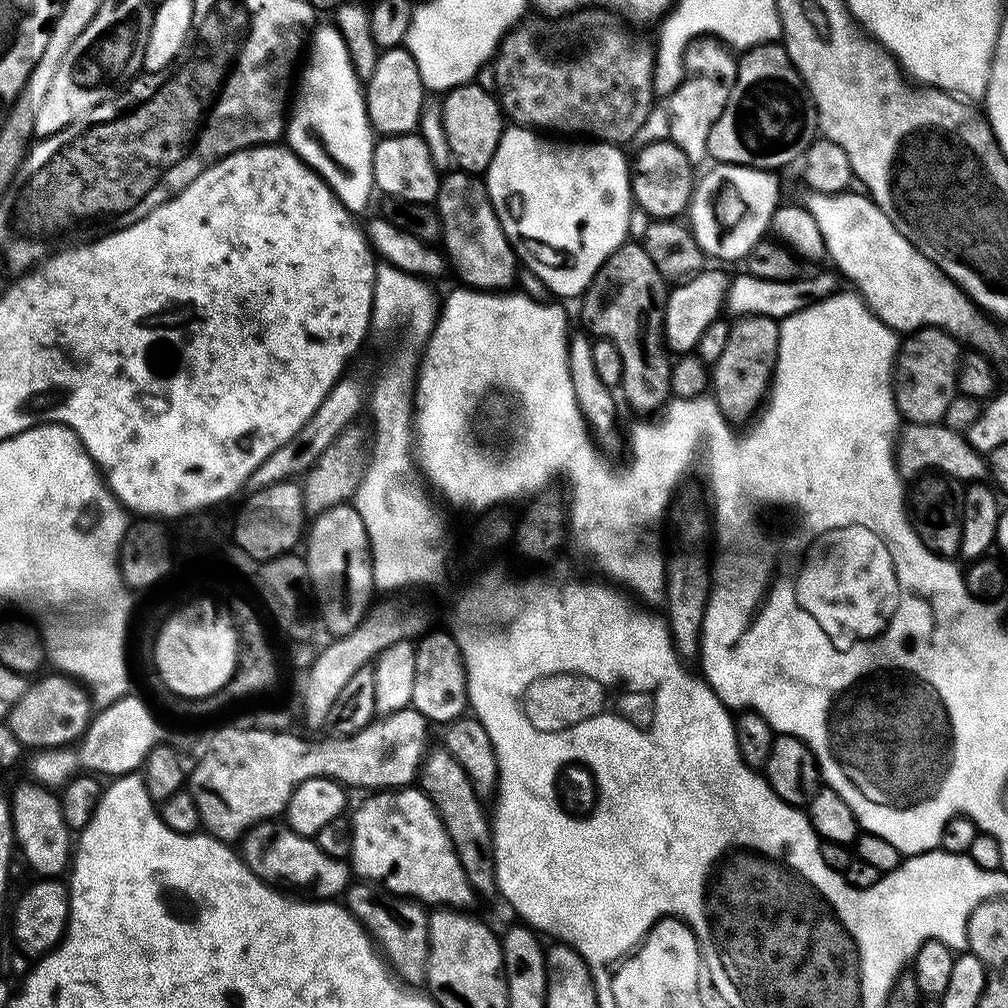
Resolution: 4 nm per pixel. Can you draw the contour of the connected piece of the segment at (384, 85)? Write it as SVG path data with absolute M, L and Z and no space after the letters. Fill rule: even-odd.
M407 47L387 48L380 52L378 62L374 66L374 70L370 74L370 78L366 81L366 91L364 94L364 105L368 111L368 121L372 123L373 133L385 136L407 136L415 133L420 127L421 116L425 112L426 89L422 78L418 74L418 62L414 62L414 58L408 53Z

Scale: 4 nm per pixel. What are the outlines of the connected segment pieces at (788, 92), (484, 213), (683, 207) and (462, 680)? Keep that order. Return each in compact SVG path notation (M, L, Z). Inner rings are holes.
M783 43L755 44L737 59L736 81L730 90L730 98L714 126L710 130L709 157L716 164L741 164L747 168L781 170L787 164L801 159L805 150L818 138L818 114L812 95L798 74L790 54L786 54Z
M452 170L441 179L440 191L436 193L434 207L440 213L440 221L444 227L442 251L447 263L461 276L467 287L477 290L508 290L517 283L518 261L516 251L510 246L502 226L498 222L498 214L488 197L487 183L479 175Z
M663 139L664 140L656 140L653 142L653 144L646 145L645 148L637 154L636 160L634 156L634 159L631 161L630 164L630 175L632 178L632 199L634 201L635 207L639 209L639 211L641 208L641 210L644 211L646 215L652 216L648 218L655 218L657 221L660 222L668 222L671 221L673 218L683 217L688 211L688 203L692 200L692 189L694 187L694 175L692 176L692 172L694 172L694 166L690 163L690 161L688 161L688 159L686 158L686 154L682 154L682 150L678 150L678 146L672 143L671 139Z
M432 632L421 635L416 644L416 657L414 658L414 694L412 695L411 707L417 708L430 722L436 720L440 726L459 720L465 715L468 703L468 675L464 669L464 659L460 653L460 647L455 635L448 632Z

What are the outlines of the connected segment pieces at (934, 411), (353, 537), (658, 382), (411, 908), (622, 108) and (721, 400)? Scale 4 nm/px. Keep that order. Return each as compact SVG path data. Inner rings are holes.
M920 328L899 341L892 391L896 394L896 408L905 421L913 424L943 421L950 394L957 391L956 375L960 373L961 355L961 341L941 328Z
M351 503L326 510L322 523L324 544L312 544L306 551L308 575L315 599L320 599L320 616L325 626L334 632L332 634L341 637L354 631L370 608L368 599L374 593L372 554L366 526Z
M626 242L606 258L584 293L580 302L581 327L597 339L615 342L623 362L620 391L638 414L654 414L671 397L672 358L664 339L668 282L662 278L643 243L632 243Z
M376 882L349 883L342 896L349 912L359 920L365 932L386 957L391 971L405 985L420 986L428 975L428 925L425 905L407 896L398 896Z
M592 6L587 10L577 11L567 18L557 19L555 22L549 22L544 18L536 18L540 20L531 20L531 18L528 18L517 24L515 28L511 28L511 30L504 35L504 39L501 40L500 46L497 48L494 57L497 88L495 88L495 91L498 93L498 103L502 109L503 115L507 117L513 125L521 128L547 130L552 134L564 134L560 132L581 132L581 134L584 135L581 137L591 138L593 141L603 142L605 144L624 146L627 145L627 140L634 139L635 136L643 130L644 123L647 122L648 115L652 112L652 103L657 103L658 100L656 91L654 90L656 54L651 39L643 40L638 33L631 32L631 30L614 15L616 14L613 11Z
M744 314L731 321L730 342L722 358L710 368L710 388L724 417L733 422L748 422L757 415L770 392L772 373L776 370L776 341L780 325L776 316Z

